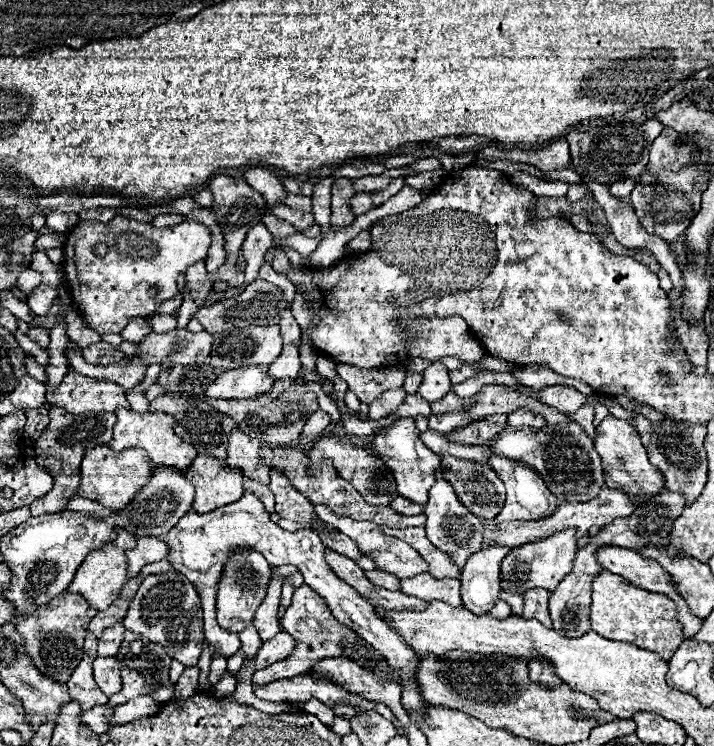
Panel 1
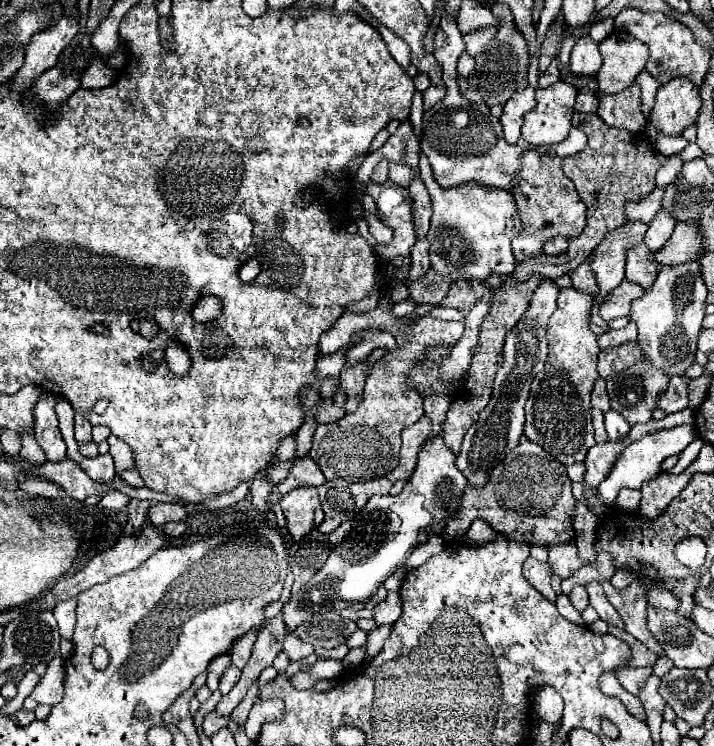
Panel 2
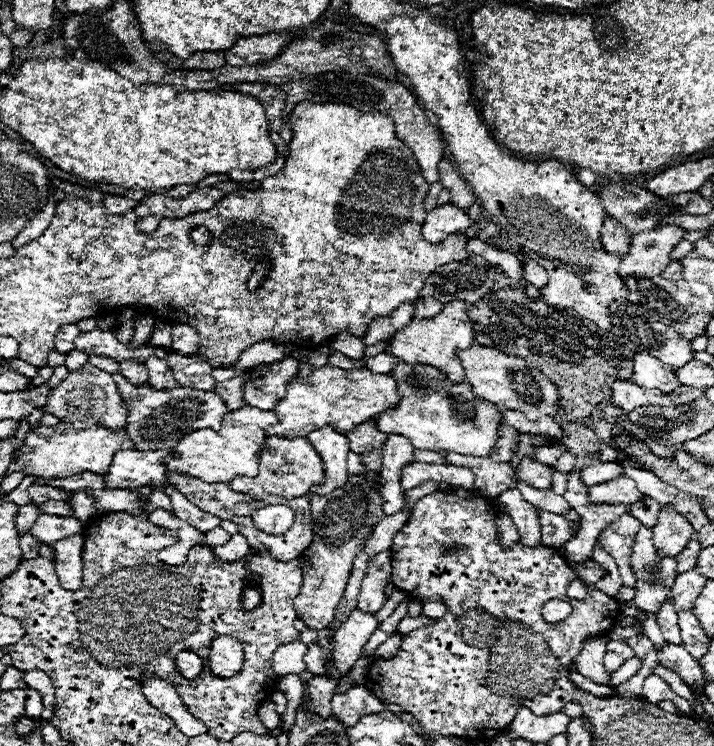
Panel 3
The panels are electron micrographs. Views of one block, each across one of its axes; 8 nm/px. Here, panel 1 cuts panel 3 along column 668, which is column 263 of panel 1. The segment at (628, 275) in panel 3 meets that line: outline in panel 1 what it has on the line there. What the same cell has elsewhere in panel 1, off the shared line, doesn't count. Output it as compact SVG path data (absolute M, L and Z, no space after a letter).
M256 224L254 228L248 230L246 240L242 244L242 254L246 258L246 280L244 284L248 286L250 282L256 280L260 266L264 264L264 254L272 248L272 234L266 230L264 224Z

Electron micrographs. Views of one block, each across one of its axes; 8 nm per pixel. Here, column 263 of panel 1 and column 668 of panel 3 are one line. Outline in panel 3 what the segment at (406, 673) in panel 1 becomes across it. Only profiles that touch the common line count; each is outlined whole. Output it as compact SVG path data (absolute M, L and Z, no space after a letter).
M668 504L668 506L662 506L656 528L652 528L652 532L654 532L654 540L660 556L664 554L676 556L690 542L694 528L682 514L678 514L672 508L672 504Z

